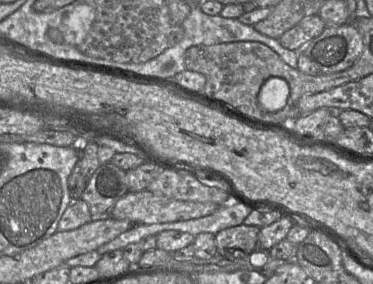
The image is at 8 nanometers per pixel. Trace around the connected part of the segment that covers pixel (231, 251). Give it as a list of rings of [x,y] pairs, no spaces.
[[[240,224],[219,231],[215,235],[217,253],[228,258],[241,258],[259,246],[260,227]]]

